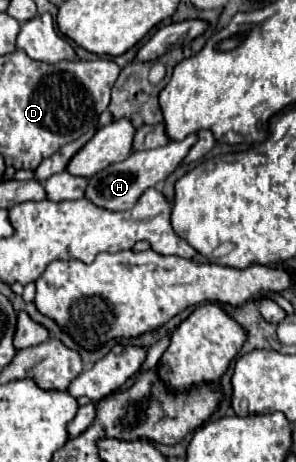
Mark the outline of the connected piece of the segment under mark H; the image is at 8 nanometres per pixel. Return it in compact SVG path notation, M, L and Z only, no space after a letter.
M194 133L194 135L188 135L184 141L170 141L164 147L156 147L156 149L148 149L148 151L134 151L126 161L114 163L114 165L102 169L100 173L96 173L94 177L90 177L86 197L94 205L104 207L108 211L132 209L148 187L154 187L156 183L164 181L170 173L174 173L178 169L178 165L182 163L182 159L188 155L190 147L196 141L198 141L198 135Z

